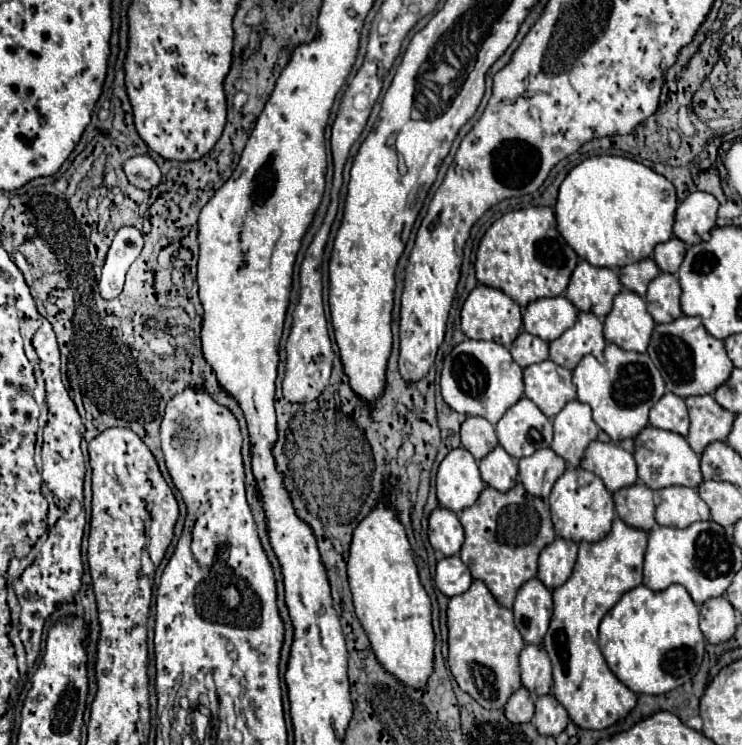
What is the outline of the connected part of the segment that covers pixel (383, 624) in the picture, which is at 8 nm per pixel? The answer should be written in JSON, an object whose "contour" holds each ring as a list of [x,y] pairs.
{"contour":[[[380,505],[380,509],[374,509],[358,527],[352,537],[350,545],[350,559],[348,559],[348,583],[354,597],[356,617],[360,619],[372,651],[378,659],[378,663],[396,677],[404,687],[412,689],[424,689],[430,675],[434,673],[434,629],[432,629],[432,603],[428,593],[424,591],[416,563],[412,559],[412,549],[406,539],[402,523],[396,519],[396,511],[386,509]]]}

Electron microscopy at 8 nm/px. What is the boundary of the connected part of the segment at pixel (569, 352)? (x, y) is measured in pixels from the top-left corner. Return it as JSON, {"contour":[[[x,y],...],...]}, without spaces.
{"contour":[[[578,313],[576,323],[550,343],[550,359],[566,369],[574,369],[584,355],[602,357],[606,347],[602,319],[594,313]]]}

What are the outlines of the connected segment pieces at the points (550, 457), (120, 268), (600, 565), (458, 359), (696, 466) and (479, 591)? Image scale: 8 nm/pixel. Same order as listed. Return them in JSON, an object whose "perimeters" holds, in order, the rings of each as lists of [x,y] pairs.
{"perimeters":[[[[550,447],[538,449],[532,457],[520,459],[518,465],[518,477],[524,489],[532,497],[540,497],[544,501],[548,499],[554,483],[564,471],[566,471],[566,461],[562,457],[556,457],[556,453],[552,453]]],[[[120,229],[110,245],[104,269],[102,269],[102,277],[98,281],[98,293],[102,299],[114,299],[122,293],[122,285],[124,285],[124,275],[128,271],[128,267],[132,265],[132,261],[140,255],[144,245],[142,233],[138,229]]],[[[614,519],[612,531],[598,543],[580,543],[578,559],[570,579],[554,589],[554,613],[544,637],[544,649],[552,661],[552,695],[564,705],[570,719],[580,729],[608,729],[628,717],[638,695],[632,693],[608,669],[598,647],[598,625],[620,597],[642,583],[642,563],[646,553],[646,533]]],[[[464,339],[444,359],[440,375],[440,387],[444,401],[462,415],[478,415],[496,425],[500,417],[516,405],[524,395],[522,369],[516,365],[506,347],[494,341],[472,341]]],[[[646,427],[636,439],[636,465],[638,465],[638,477],[644,485],[650,489],[662,489],[670,485],[684,485],[690,489],[698,489],[698,485],[704,481],[700,471],[700,457],[690,449],[688,441],[672,431],[662,431],[654,427]]],[[[474,581],[466,593],[450,599],[448,603],[448,665],[458,687],[466,691],[484,709],[504,709],[510,695],[516,689],[520,689],[522,683],[520,683],[518,655],[524,647],[526,643],[514,625],[512,611],[500,607],[484,583]]]]}

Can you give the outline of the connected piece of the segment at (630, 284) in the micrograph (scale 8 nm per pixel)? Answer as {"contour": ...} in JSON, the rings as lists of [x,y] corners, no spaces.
{"contour":[[[644,259],[620,269],[620,281],[628,291],[638,293],[642,299],[646,297],[646,289],[650,281],[660,273],[658,265],[652,259]]]}

